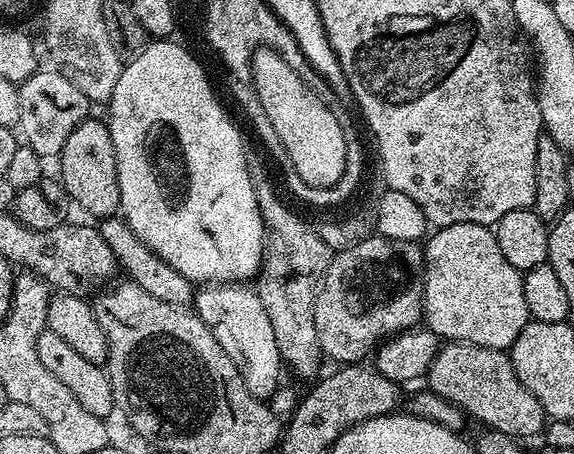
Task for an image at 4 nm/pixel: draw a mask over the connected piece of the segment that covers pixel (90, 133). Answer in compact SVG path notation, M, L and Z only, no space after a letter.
M90 118L75 126L67 146L59 157L59 183L66 197L70 196L83 211L96 218L116 217L121 211L121 191L115 162L115 146L111 142L109 125L104 119Z

